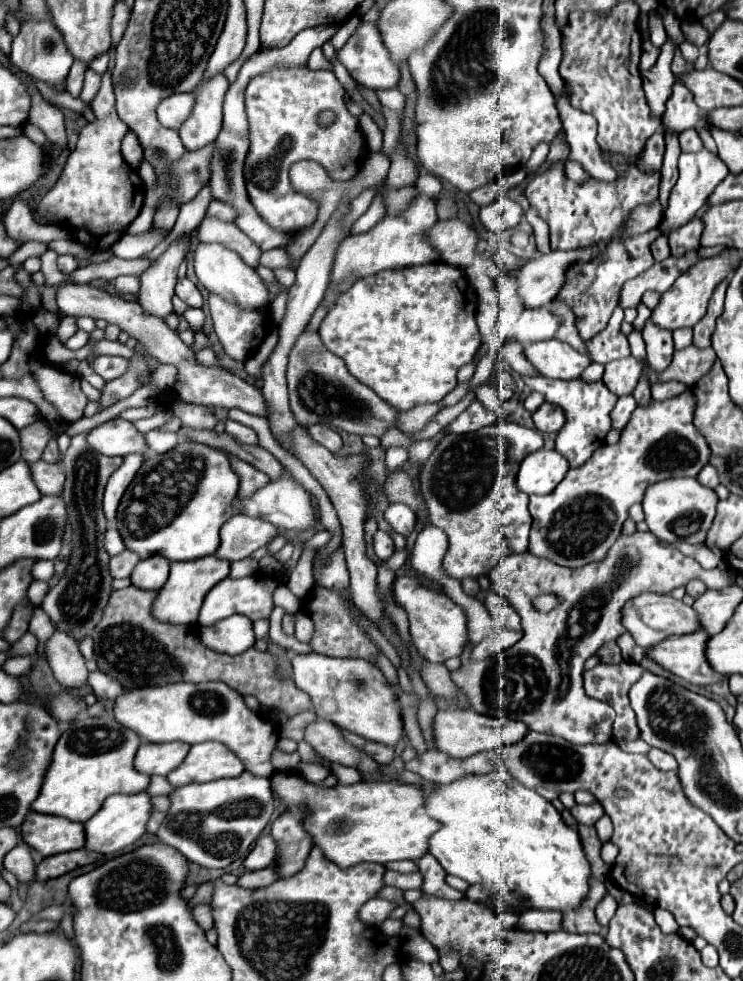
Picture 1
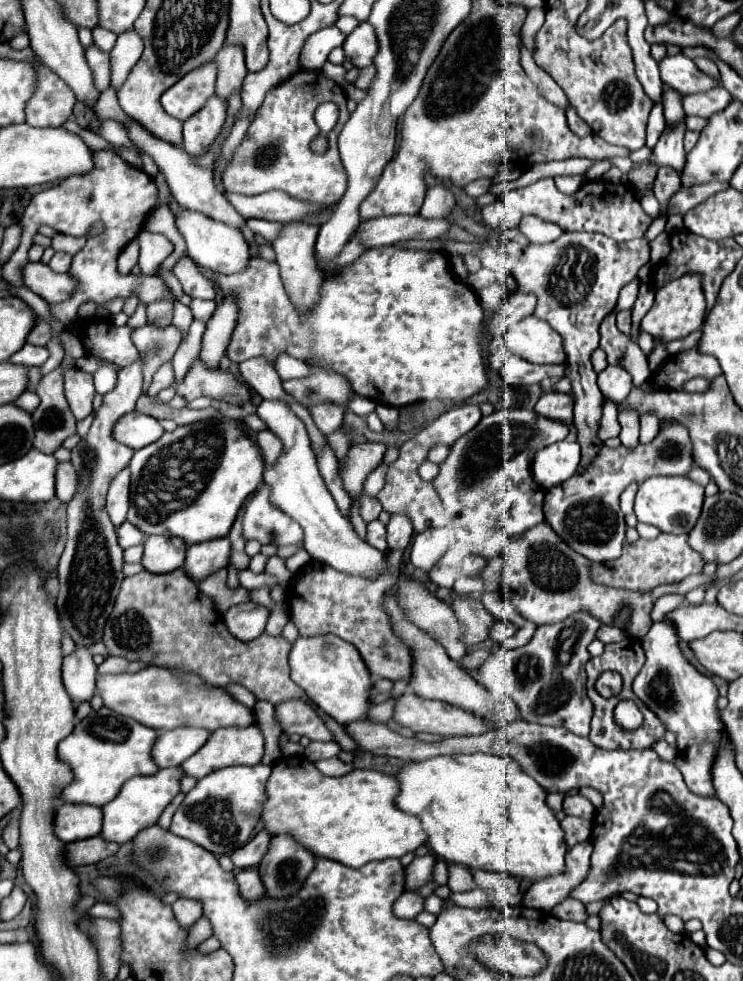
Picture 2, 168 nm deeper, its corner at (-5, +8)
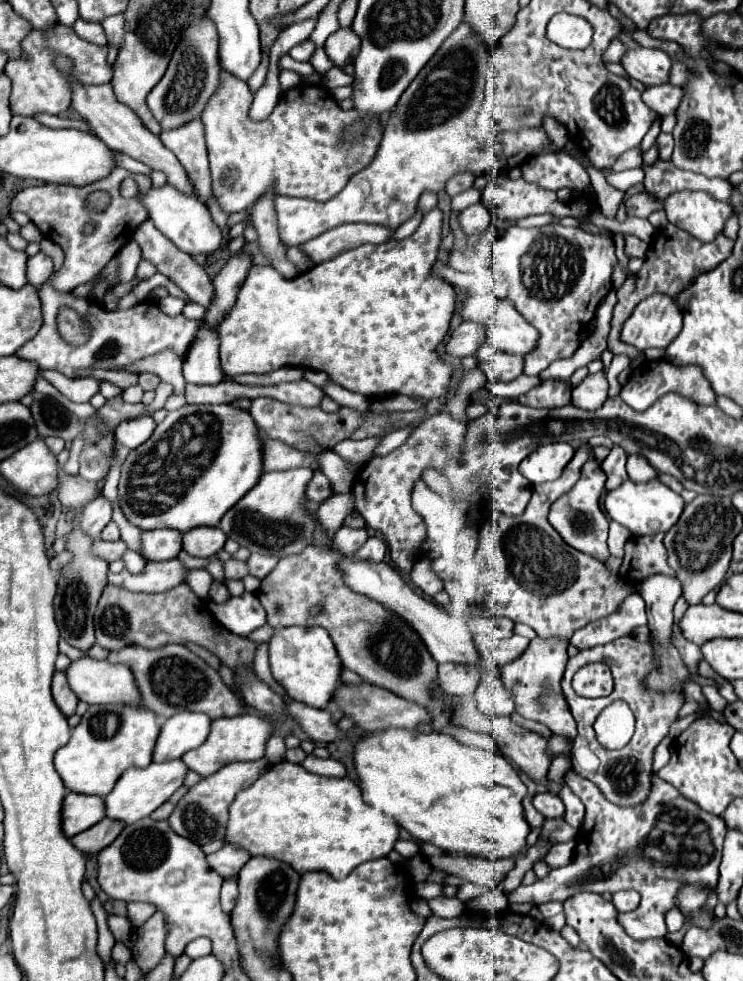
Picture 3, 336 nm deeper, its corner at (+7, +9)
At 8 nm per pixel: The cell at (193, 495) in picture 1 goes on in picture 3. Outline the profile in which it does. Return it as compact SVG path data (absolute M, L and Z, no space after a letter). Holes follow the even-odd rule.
M183 405L171 411L153 435L133 449L121 465L119 507L129 523L149 529L177 529L187 533L195 527L217 527L221 517L259 481L261 465L261 437L251 415L235 405Z

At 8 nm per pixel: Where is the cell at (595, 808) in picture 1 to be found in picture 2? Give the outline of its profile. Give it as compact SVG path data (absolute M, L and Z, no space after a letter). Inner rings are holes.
M571 794L571 796L565 796L563 800L563 812L569 816L581 816L581 818L593 820L595 806L581 794Z

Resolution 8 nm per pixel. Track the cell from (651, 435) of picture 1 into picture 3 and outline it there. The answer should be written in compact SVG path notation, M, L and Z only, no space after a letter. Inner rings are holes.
M591 459L583 465L581 469L581 479L575 483L571 491L561 495L549 509L549 523L553 529L567 541L567 545L579 549L581 553L587 553L599 561L607 561L611 557L609 547L607 547L607 529L609 529L609 519L603 513L599 499L605 491L605 481L607 475L601 469L601 461Z

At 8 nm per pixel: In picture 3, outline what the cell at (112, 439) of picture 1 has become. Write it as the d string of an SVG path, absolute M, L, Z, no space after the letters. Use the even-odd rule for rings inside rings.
M135 417L135 419L127 419L127 421L121 421L117 427L115 427L115 439L129 447L129 449L135 449L139 447L143 441L147 441L151 437L155 429L155 421L153 417Z

